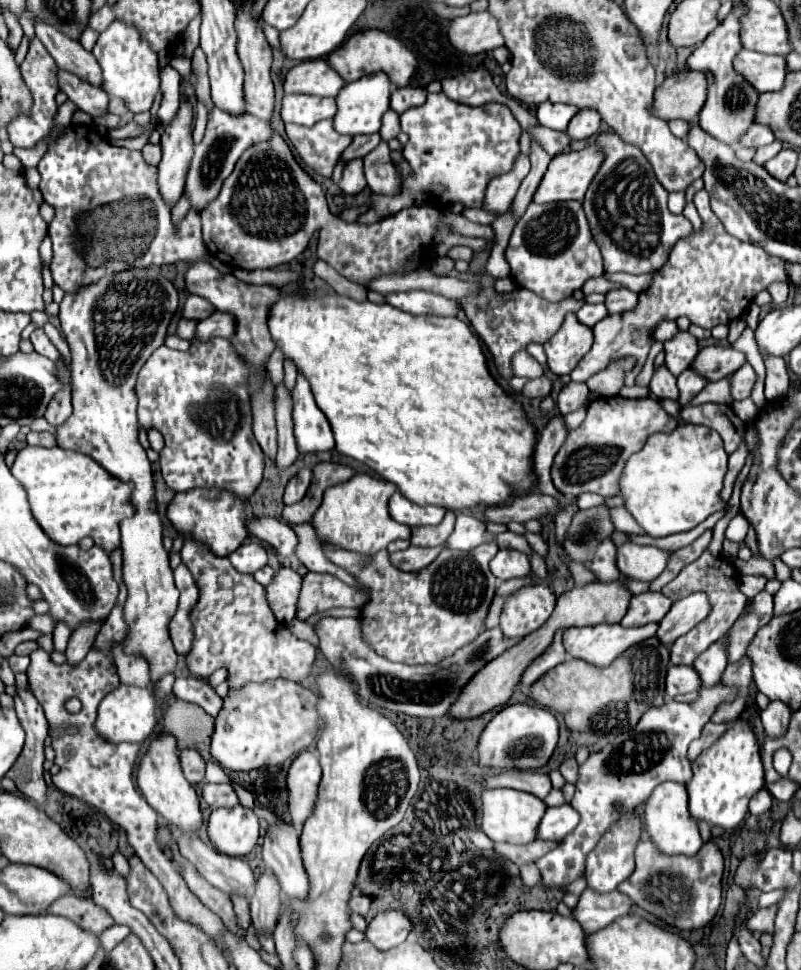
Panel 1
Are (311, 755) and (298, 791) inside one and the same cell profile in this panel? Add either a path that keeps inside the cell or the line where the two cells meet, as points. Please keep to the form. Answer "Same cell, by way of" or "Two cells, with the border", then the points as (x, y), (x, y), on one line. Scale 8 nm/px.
Same cell, by way of (305, 774)

